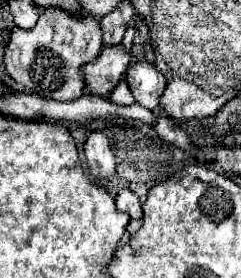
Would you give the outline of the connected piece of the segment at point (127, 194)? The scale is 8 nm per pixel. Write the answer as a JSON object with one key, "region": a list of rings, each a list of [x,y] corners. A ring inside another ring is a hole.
{"region":[[[120,190],[116,194],[116,206],[120,212],[126,212],[130,218],[140,220],[142,218],[142,206],[138,196],[132,190]]]}

